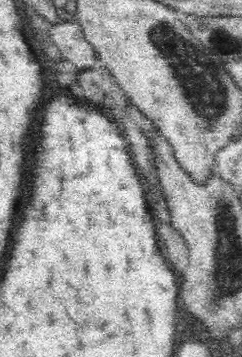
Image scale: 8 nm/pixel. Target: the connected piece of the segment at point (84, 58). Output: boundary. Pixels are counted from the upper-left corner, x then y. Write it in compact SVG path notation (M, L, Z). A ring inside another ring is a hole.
M63 22L49 31L51 40L58 45L61 58L73 63L81 70L94 68L96 56L92 46L84 39L82 28L75 23Z

